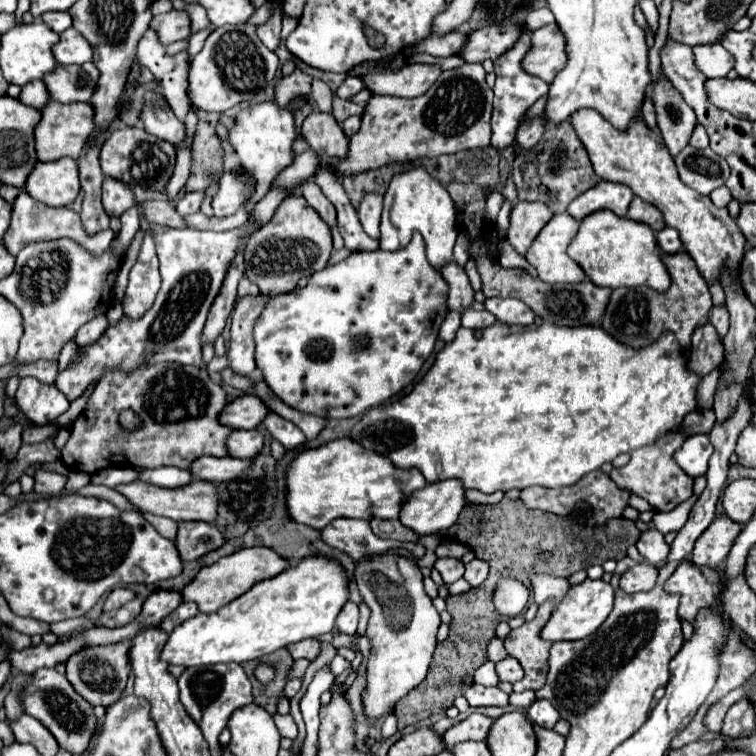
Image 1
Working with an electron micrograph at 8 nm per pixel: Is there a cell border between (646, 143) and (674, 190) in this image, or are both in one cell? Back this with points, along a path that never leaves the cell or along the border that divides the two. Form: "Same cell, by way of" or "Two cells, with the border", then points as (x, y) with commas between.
Same cell, by way of (657, 158), (665, 158)

